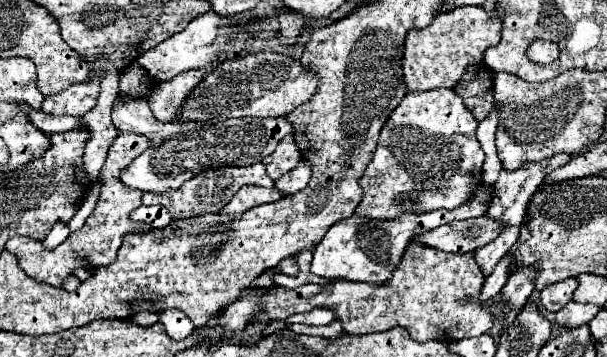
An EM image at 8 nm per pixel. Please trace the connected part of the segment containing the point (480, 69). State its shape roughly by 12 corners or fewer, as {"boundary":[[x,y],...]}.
{"boundary":[[484,63],[454,87],[478,123],[492,113],[494,79]]}

